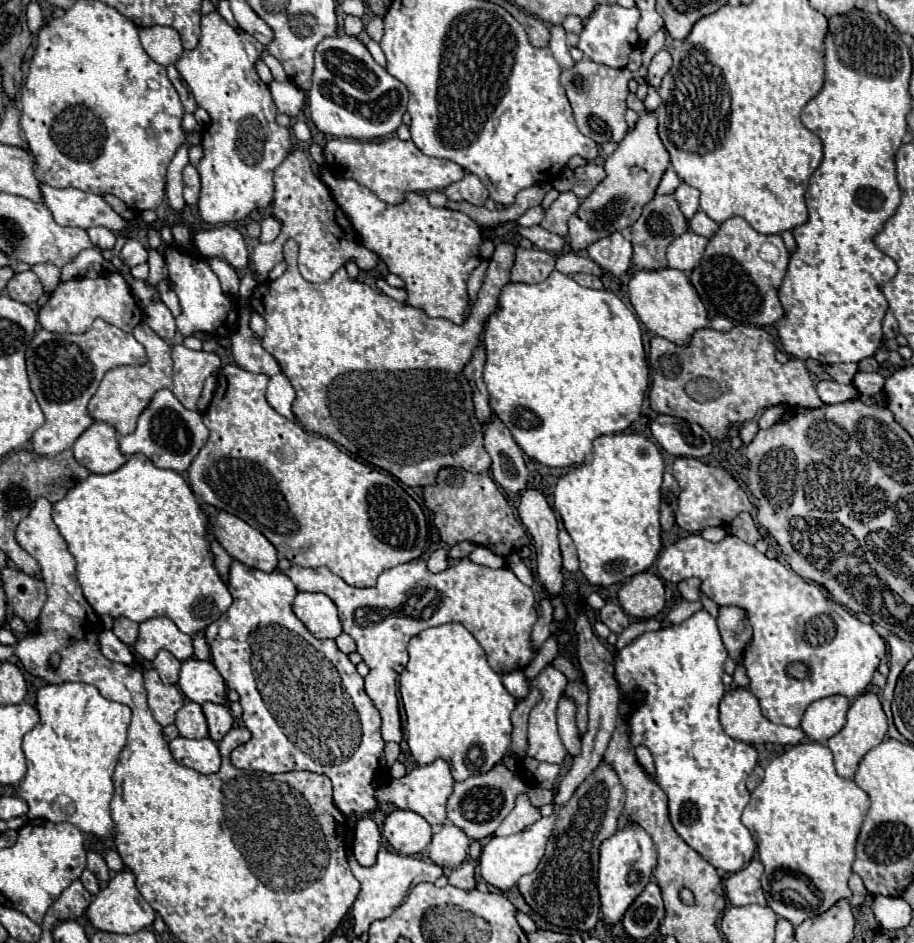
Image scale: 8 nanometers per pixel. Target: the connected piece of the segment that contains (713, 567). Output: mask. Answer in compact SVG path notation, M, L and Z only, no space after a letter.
M700 533L688 535L674 545L670 545L658 557L658 573L662 579L678 583L688 577L702 579L702 591L718 605L736 605L746 609L748 621L754 629L754 641L746 647L742 665L750 679L750 691L758 697L762 715L772 723L782 723L786 727L798 727L806 707L812 701L844 695L846 699L858 697L872 681L880 659L886 655L886 643L876 633L874 625L860 621L852 611L838 605L816 585L804 581L786 563L778 559L768 559L758 553L754 545L744 543L736 535L726 535L722 541L706 541Z

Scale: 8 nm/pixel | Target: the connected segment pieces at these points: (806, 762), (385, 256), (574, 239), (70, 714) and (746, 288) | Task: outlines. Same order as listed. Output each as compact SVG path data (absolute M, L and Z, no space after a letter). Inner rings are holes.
M798 743L768 763L762 783L754 789L744 809L742 823L758 845L758 855L764 863L762 889L778 917L788 919L796 927L828 911L836 901L852 897L848 879L856 858L856 837L868 807L868 795L854 779L844 779L836 773L832 753L822 743ZM818 831L824 831L824 835L818 835ZM818 843L820 851L814 851Z
M324 169L322 181L330 189L338 207L354 225L360 243L366 249L374 251L386 263L390 273L396 273L404 279L408 291L406 303L424 309L428 317L444 317L448 321L462 323L470 303L466 281L468 275L480 265L480 243L482 243L480 227L460 211L432 207L426 195L422 193L406 193L402 205L386 205L384 201L378 201L378 197L374 197L374 193L370 193L370 189L366 189L364 185L358 185L354 179L336 179L332 173L328 173L328 169Z
M644 111L636 125L628 129L626 137L618 143L616 151L606 159L606 179L580 203L580 209L568 221L568 241L572 249L586 249L590 243L626 229L640 217L642 207L654 197L656 187L670 165L670 153L660 141L656 127L656 111Z
M86 683L44 685L36 695L36 709L40 713L38 725L24 735L22 751L26 755L28 771L18 785L18 797L28 803L28 819L48 819L54 823L72 823L84 833L108 835L114 827L110 817L110 799L114 795L112 773L118 763L120 751L126 745L126 731L130 725L130 709L124 703L110 701L98 693L96 687Z
M732 217L726 223L722 223L718 233L708 241L700 265L690 273L690 281L704 301L708 299L718 311L722 311L730 319L734 319L742 325L772 327L786 315L782 309L782 303L778 299L778 289L786 275L788 261L790 261L790 253L784 247L784 241L780 235L762 235L762 233L754 231L748 225L748 221L744 221L742 217Z

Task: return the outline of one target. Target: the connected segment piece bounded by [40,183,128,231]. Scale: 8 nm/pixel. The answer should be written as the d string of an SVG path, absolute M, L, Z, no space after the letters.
M40 183L40 191L46 207L50 209L58 225L70 225L80 229L102 225L110 231L128 229L128 223L100 195L84 193L72 187L56 189L46 183Z

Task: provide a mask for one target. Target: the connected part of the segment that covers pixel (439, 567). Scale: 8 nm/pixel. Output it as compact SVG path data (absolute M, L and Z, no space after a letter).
M440 549L440 551L434 551L428 559L428 569L432 573L440 573L440 571L446 571L448 569L448 551L446 549Z

